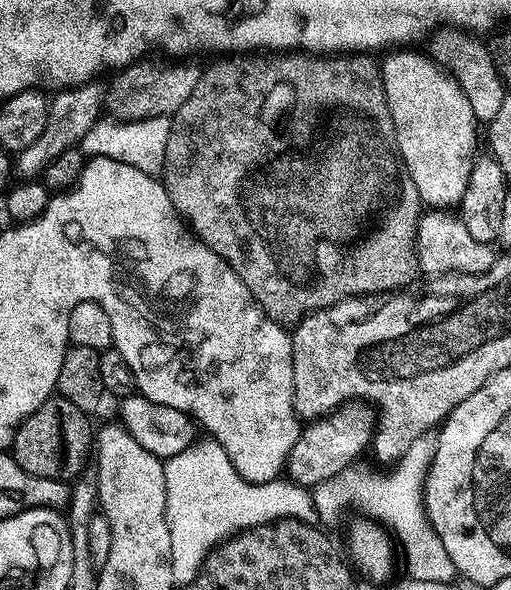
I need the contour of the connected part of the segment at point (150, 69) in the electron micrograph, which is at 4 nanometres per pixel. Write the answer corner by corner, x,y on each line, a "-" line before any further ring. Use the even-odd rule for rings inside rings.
136,62
130,64
128,68
118,69
115,76
108,84
105,84
105,112
108,117
120,122
125,120
144,120
145,118
157,118
158,116
172,117
177,110
181,110
181,105
185,103
185,98
193,94
193,86
197,86
197,78
200,69
190,68
187,62
167,62
164,68
158,68
155,64
143,64
147,62

